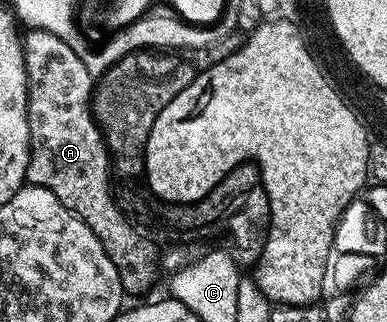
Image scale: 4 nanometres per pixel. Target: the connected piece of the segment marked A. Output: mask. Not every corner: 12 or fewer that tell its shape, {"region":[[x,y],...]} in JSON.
{"region":[[23,32],[27,182],[90,225],[129,296],[158,251],[113,199],[78,53]]}

